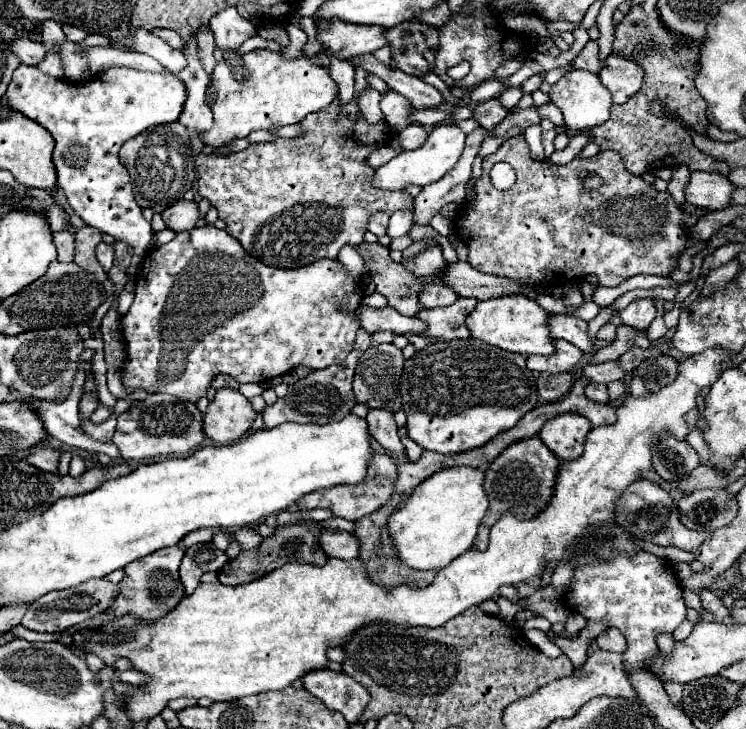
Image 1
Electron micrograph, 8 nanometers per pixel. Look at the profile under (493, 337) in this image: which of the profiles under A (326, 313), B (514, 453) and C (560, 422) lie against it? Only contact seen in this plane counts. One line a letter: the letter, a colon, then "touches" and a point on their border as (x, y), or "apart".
A: apart
B: apart
C: apart

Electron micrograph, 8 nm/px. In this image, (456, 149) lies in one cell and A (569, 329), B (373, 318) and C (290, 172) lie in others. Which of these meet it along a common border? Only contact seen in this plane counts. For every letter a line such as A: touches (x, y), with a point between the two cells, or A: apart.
A: apart
B: apart
C: touches (382, 188)

